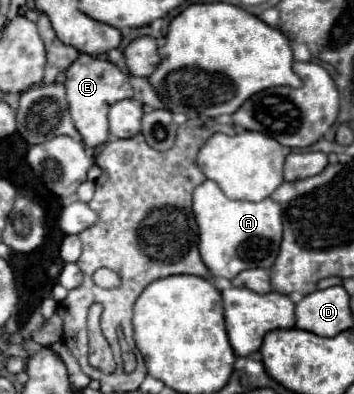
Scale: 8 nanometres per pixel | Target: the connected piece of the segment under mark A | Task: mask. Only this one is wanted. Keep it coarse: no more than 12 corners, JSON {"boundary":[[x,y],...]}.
{"boundary":[[193,190],[199,252],[213,276],[271,268],[281,206]]}

